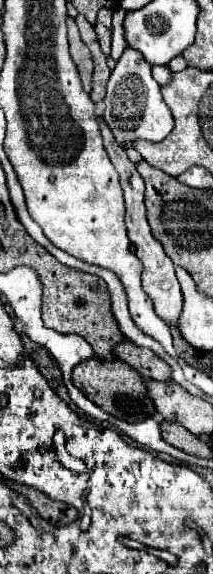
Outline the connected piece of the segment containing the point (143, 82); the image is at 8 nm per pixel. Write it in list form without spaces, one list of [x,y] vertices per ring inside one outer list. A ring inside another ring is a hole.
[[[132,48],[124,50],[122,58],[112,70],[104,104],[106,104],[104,122],[108,124],[120,146],[132,146],[136,140],[160,142],[170,134],[174,126],[174,118],[162,100],[160,86],[150,74],[150,64],[142,58],[140,52]]]

